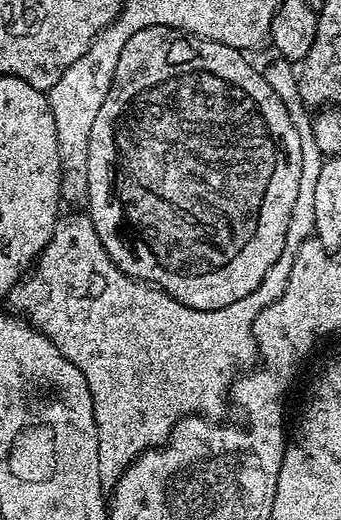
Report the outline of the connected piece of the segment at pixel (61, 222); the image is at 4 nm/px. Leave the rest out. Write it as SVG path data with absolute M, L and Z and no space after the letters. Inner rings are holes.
M309 133L301 136L301 152L303 153L303 173L299 177L299 197L295 197L295 206L291 208L291 221L287 225L286 247L279 257L279 261L275 261L275 265L271 265L271 269L267 271L267 277L263 277L259 289L247 293L247 297L234 301L232 305L223 305L223 309L211 309L210 311L191 309L187 305L175 301L166 291L160 291L159 288L152 287L149 283L140 283L139 280L131 278L130 275L125 275L115 265L115 261L111 261L111 257L103 249L103 245L99 241L99 233L95 233L95 225L89 219L88 214L85 213L69 213L73 215L65 213L58 218L57 228L51 237L51 241L47 241L47 245L37 256L31 270L24 276L20 286L16 288L17 307L22 311L18 312L32 326L36 327L42 335L47 336L59 349L59 353L63 353L63 357L67 357L67 361L71 361L71 365L75 365L79 369L79 373L83 373L83 377L91 389L95 425L99 433L99 477L101 478L102 487L112 489L119 481L121 474L125 472L125 468L131 466L145 451L150 451L152 447L161 447L180 419L185 419L189 415L220 416L217 414L224 409L225 403L227 407L227 396L230 394L239 372L248 368L250 366L248 363L252 359L254 362L258 358L257 342L253 339L255 317L259 317L259 313L263 313L263 309L267 309L267 305L271 305L276 299L283 297L283 289L287 289L287 281L291 277L294 249L302 247L313 235L313 226L315 225L315 181L319 178L319 169L323 162L323 156L319 145L315 145L312 134Z

